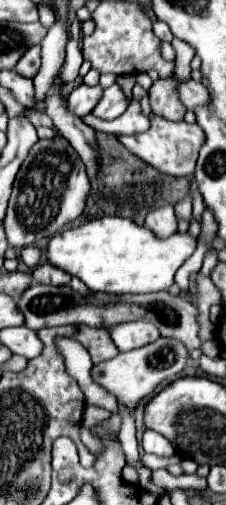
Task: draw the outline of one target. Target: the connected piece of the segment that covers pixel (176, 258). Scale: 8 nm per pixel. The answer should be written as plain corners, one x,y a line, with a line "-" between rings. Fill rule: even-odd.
101,217
87,221
85,225
79,225
75,229
67,229
63,233
57,233
47,243
47,259
51,265
57,265
57,269
65,269
71,277
81,279
89,291
97,293
113,293
113,295
125,295
125,293
155,293
165,291
173,285
175,271
183,265
183,261
195,251
197,241
189,233
175,233
167,239
157,239
147,227
139,227
133,221
127,221
123,217

